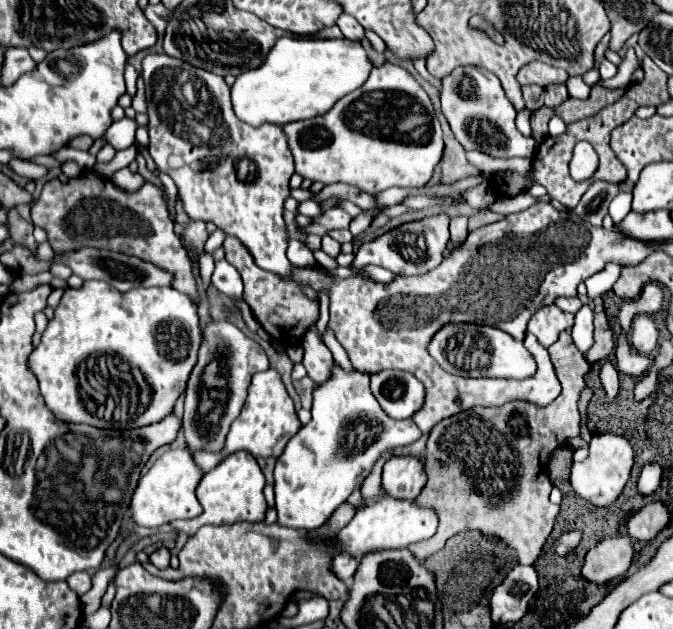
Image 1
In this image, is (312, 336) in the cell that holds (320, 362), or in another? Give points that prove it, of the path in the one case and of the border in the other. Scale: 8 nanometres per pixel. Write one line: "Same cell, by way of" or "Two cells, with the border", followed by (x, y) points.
Same cell, by way of (318, 362)

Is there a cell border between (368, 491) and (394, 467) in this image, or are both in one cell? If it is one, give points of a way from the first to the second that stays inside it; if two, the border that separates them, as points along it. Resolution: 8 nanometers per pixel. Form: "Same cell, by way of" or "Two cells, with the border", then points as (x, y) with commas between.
Two cells, with the border (382, 494), (381, 474), (383, 464), (392, 455)

